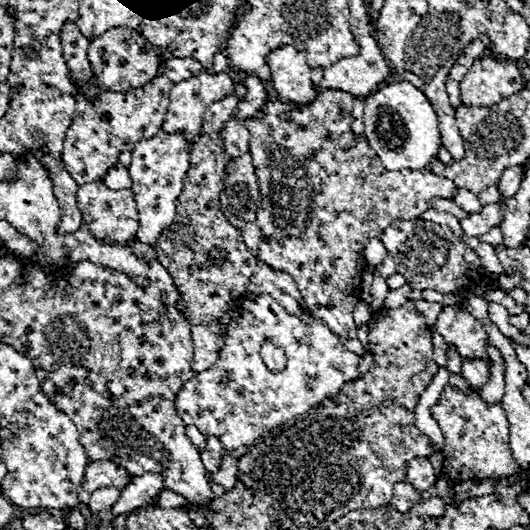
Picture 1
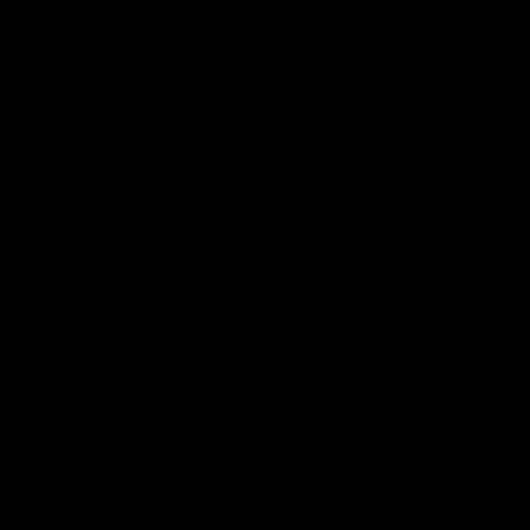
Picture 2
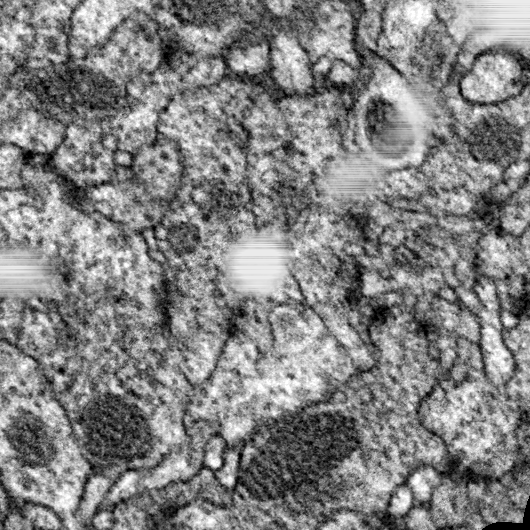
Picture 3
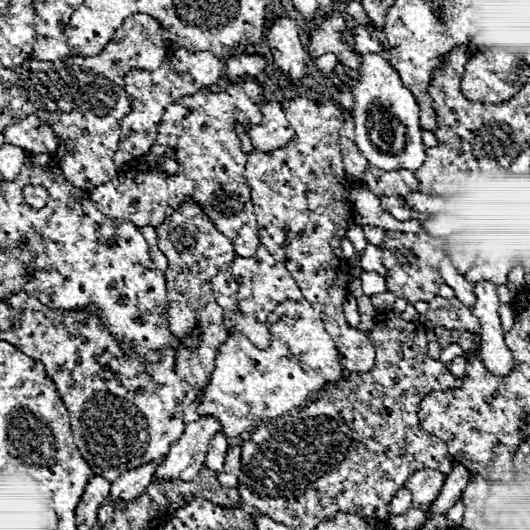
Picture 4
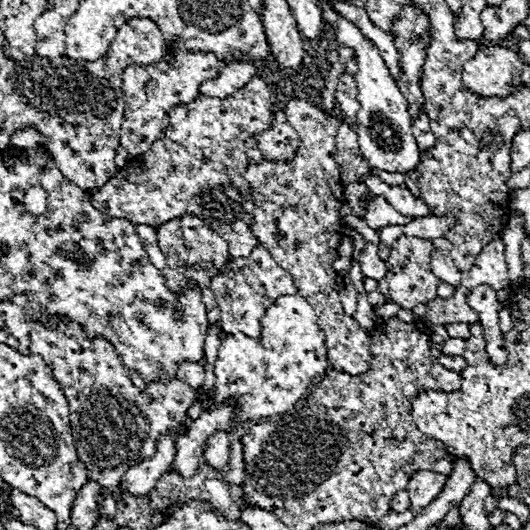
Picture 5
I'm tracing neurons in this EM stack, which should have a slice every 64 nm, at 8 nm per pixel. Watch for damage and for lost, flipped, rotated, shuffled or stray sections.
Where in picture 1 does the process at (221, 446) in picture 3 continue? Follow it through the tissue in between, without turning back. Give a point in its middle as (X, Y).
(211, 456)

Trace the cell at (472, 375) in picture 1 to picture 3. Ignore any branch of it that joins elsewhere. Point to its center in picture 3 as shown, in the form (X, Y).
(468, 353)

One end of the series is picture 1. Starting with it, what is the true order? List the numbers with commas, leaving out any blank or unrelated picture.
1, 3, 4, 5

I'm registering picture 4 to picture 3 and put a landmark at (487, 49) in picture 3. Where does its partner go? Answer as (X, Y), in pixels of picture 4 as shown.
(487, 49)

